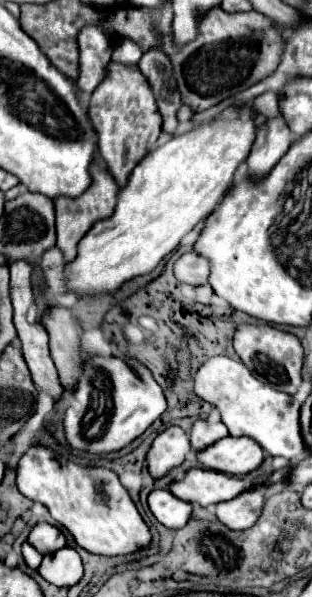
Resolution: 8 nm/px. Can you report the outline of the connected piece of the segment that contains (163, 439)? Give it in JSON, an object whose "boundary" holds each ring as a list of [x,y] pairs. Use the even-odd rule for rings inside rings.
{"boundary":[[[169,426],[165,432],[161,432],[149,452],[147,452],[147,470],[149,474],[159,480],[167,476],[173,468],[181,466],[185,462],[189,446],[189,434],[177,426]]]}

